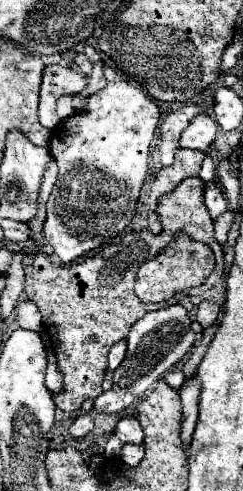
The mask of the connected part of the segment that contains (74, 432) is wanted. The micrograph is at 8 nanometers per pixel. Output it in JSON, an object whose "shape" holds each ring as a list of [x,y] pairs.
{"shape":[[[80,415],[80,417],[76,417],[76,421],[72,423],[72,427],[70,427],[70,435],[74,437],[74,439],[78,439],[78,437],[84,437],[84,435],[88,435],[90,431],[92,431],[92,427],[94,427],[94,421],[92,421],[92,417],[84,417],[84,415]]]}

